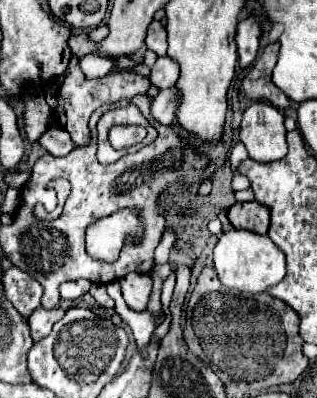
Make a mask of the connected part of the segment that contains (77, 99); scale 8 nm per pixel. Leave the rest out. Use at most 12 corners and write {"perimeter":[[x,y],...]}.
{"perimeter":[[71,55],[55,123],[75,145],[89,143],[89,117],[105,105],[145,95],[137,73],[85,79]]}

